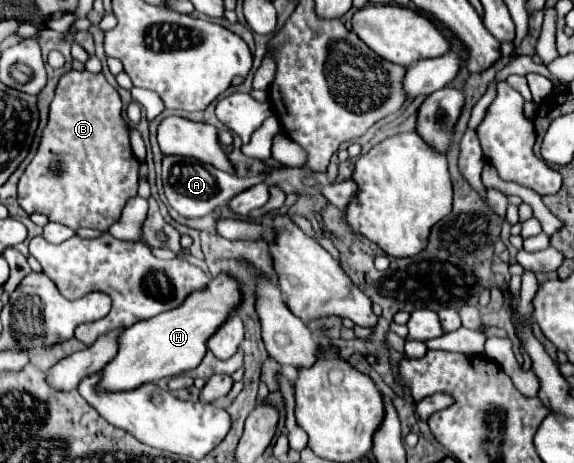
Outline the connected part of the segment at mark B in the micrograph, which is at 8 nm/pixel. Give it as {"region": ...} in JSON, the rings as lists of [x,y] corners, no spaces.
{"region":[[[68,71],[60,77],[54,99],[50,103],[48,125],[44,127],[38,151],[18,181],[18,201],[26,213],[42,213],[54,223],[70,229],[90,227],[108,231],[120,219],[120,213],[130,197],[136,197],[140,185],[140,159],[130,145],[130,125],[122,117],[122,101],[118,91],[106,81],[104,73]]]}

